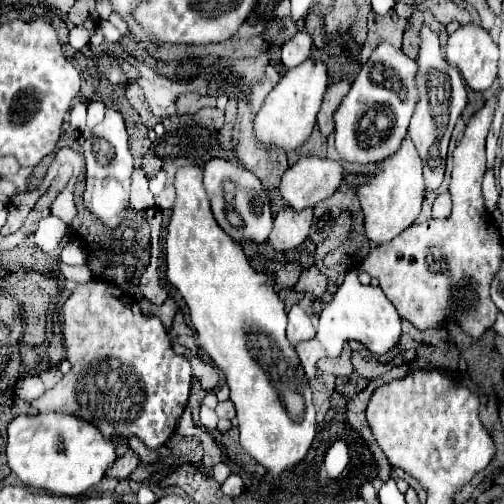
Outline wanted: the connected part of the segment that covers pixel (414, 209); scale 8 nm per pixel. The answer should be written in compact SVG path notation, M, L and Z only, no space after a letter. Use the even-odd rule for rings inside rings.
M408 136L402 140L400 148L388 160L378 162L376 172L368 174L368 178L356 186L356 194L366 218L364 234L374 244L390 242L416 220L424 202L424 178L422 160Z

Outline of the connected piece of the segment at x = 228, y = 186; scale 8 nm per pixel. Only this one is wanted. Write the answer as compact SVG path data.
M214 158L204 166L204 186L208 188L212 200L212 212L218 220L220 228L230 234L236 242L252 240L252 242L266 242L272 230L272 210L270 210L270 196L262 188L258 176L246 170L240 162L220 160Z

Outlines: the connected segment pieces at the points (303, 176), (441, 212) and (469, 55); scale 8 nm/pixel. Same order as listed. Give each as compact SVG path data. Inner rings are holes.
M304 156L284 172L280 194L294 210L304 210L330 198L340 188L344 176L346 172L340 162Z
M442 192L436 196L434 200L434 208L432 208L432 216L434 218L448 218L452 212L452 202L450 202L450 194Z
M466 24L450 34L446 56L476 92L488 90L498 76L498 46L482 26Z

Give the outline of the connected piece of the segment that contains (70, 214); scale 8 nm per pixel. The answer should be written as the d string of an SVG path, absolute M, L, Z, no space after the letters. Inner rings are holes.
M70 180L70 184L56 196L56 200L50 206L50 212L66 224L70 224L72 218L76 216L76 206L74 206L74 194L72 192L74 192L74 180Z

